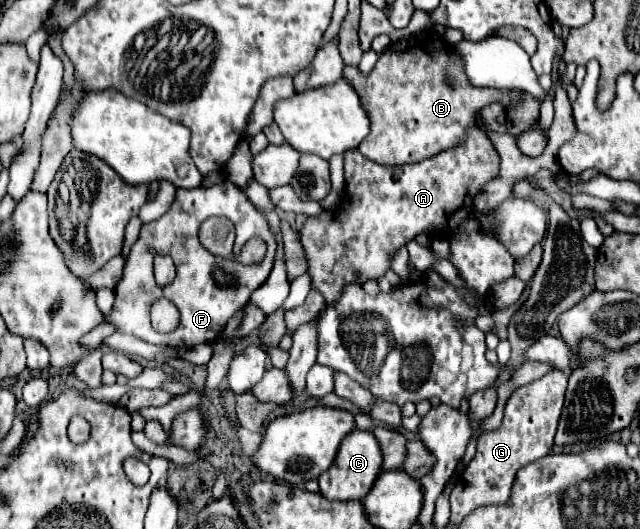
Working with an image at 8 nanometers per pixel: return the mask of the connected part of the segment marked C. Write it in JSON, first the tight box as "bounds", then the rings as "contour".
{"bounds":[318,428,382,500],"contour":[[[354,428],[354,432],[350,432],[350,436],[342,440],[334,464],[318,478],[320,494],[326,496],[328,500],[362,500],[366,492],[372,488],[380,470],[382,470],[382,456],[374,434],[368,430]]]}

